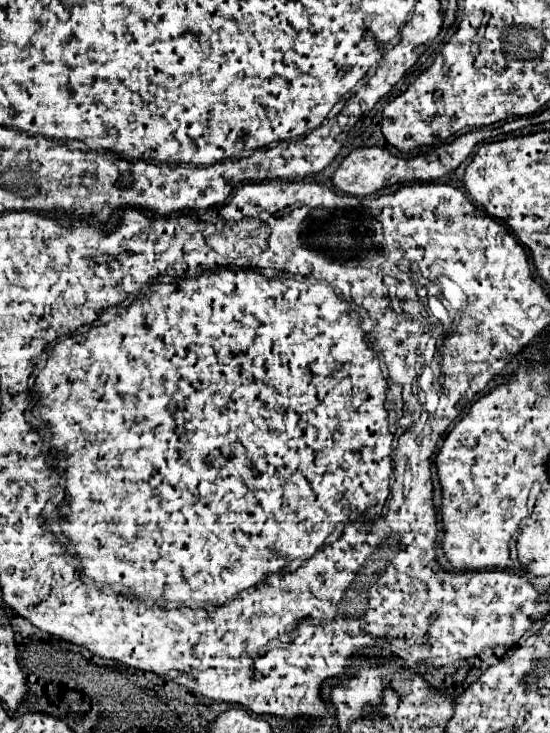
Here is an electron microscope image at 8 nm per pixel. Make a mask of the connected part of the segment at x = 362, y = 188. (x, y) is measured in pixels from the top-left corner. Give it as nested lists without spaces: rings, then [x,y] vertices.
[[[530,116],[515,117],[513,119],[516,120],[506,121],[496,129],[479,129],[479,131],[473,131],[473,133],[465,133],[465,135],[453,139],[451,143],[445,143],[445,145],[437,147],[433,153],[429,153],[429,155],[417,155],[413,159],[391,155],[387,149],[381,149],[381,147],[355,149],[337,167],[337,171],[333,175],[333,183],[335,183],[335,187],[339,191],[349,193],[349,195],[361,195],[361,197],[371,195],[371,193],[375,193],[375,191],[379,191],[383,187],[391,187],[395,183],[433,183],[439,177],[455,171],[465,161],[465,157],[473,152],[475,145],[495,138],[500,134],[512,133],[531,125]]]

